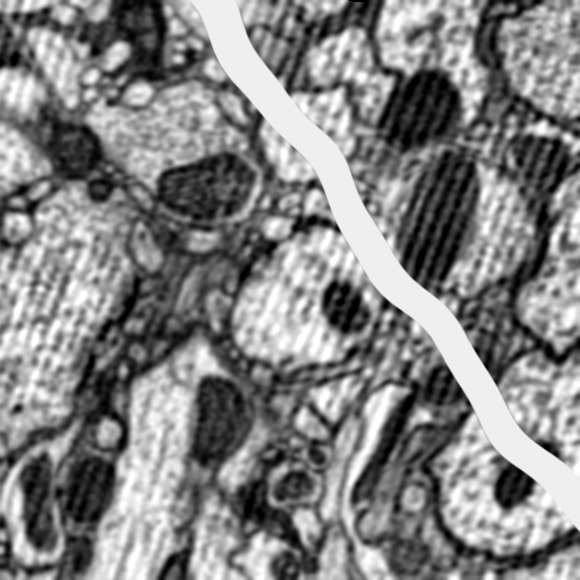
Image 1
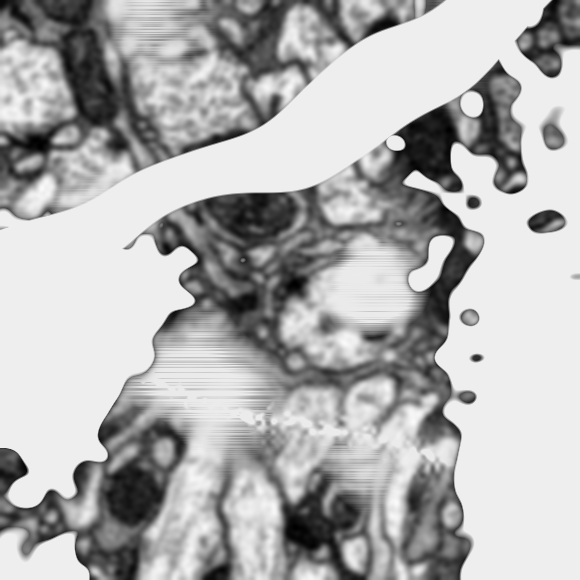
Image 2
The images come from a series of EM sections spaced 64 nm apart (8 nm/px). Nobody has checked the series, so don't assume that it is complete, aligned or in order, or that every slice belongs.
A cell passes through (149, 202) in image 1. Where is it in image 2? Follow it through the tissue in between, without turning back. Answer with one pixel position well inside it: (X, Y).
(162, 154)

